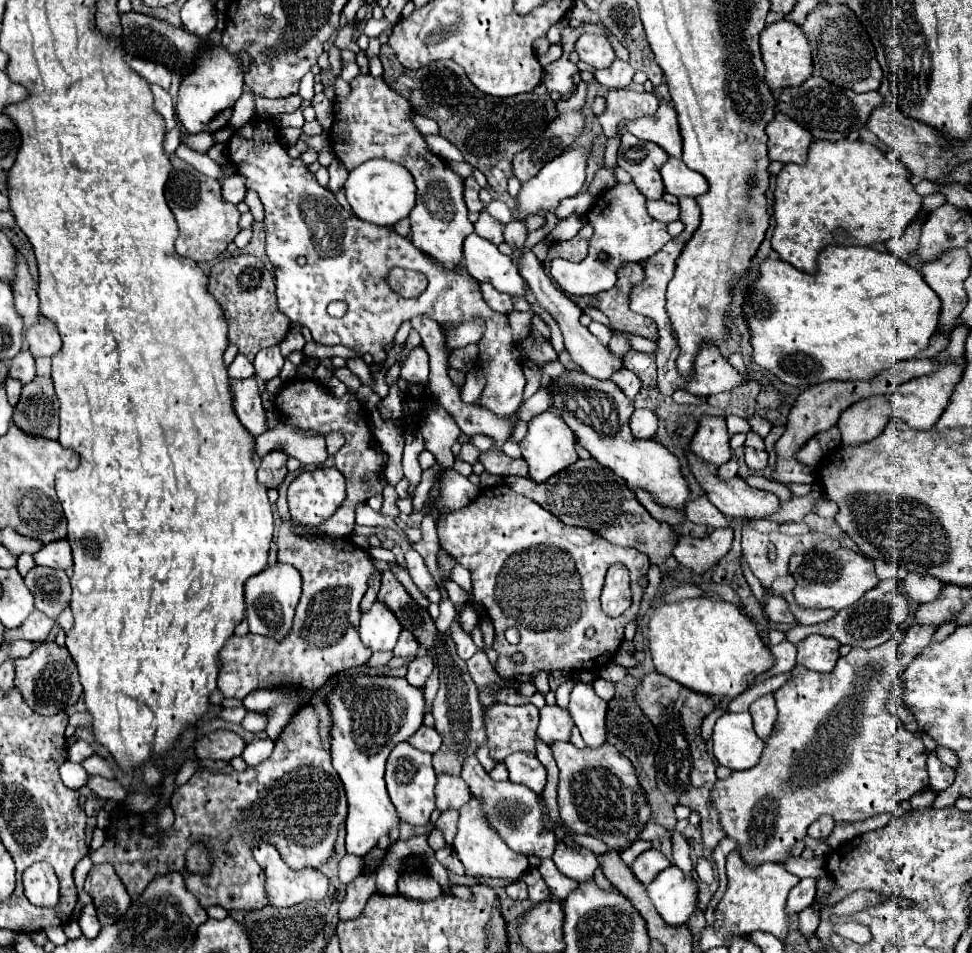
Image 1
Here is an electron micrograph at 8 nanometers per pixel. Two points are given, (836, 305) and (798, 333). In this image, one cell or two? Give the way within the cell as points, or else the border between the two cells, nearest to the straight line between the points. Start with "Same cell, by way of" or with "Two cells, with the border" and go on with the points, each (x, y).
Same cell, by way of (812, 324), (803, 331)

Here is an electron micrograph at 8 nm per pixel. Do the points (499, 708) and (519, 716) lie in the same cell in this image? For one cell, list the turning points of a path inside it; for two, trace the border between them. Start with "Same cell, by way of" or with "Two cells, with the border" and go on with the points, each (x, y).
Same cell, by way of (519, 715)

